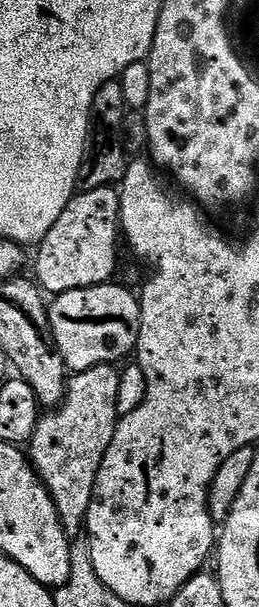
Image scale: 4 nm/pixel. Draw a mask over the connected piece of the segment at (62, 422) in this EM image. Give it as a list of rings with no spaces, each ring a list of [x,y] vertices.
[[[105,363],[69,376],[66,396],[57,409],[41,416],[28,444],[28,455],[46,491],[58,510],[58,522],[71,541],[83,534],[86,514],[92,505],[96,477],[120,418],[116,396],[120,389],[120,371]]]

